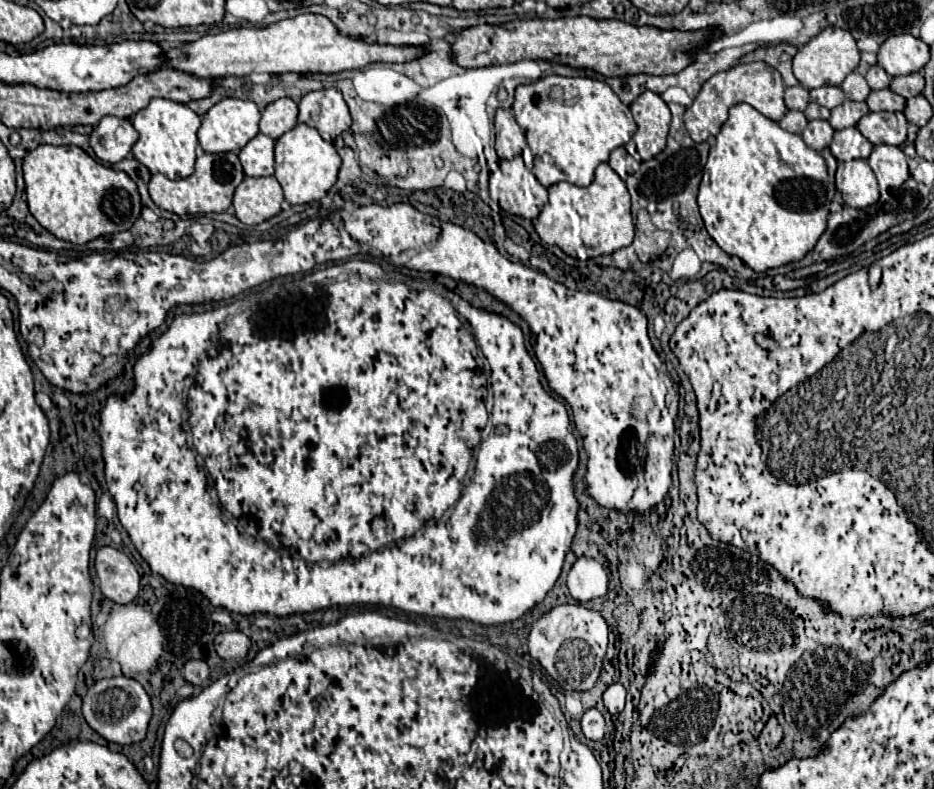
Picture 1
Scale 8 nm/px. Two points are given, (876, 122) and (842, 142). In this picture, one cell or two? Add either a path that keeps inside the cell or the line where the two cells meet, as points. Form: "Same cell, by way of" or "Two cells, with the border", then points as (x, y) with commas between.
Two cells, with the border (857, 126), (857, 129), (859, 129), (859, 131), (863, 134), (863, 137), (865, 137), (865, 139), (868, 139), (874, 146)

